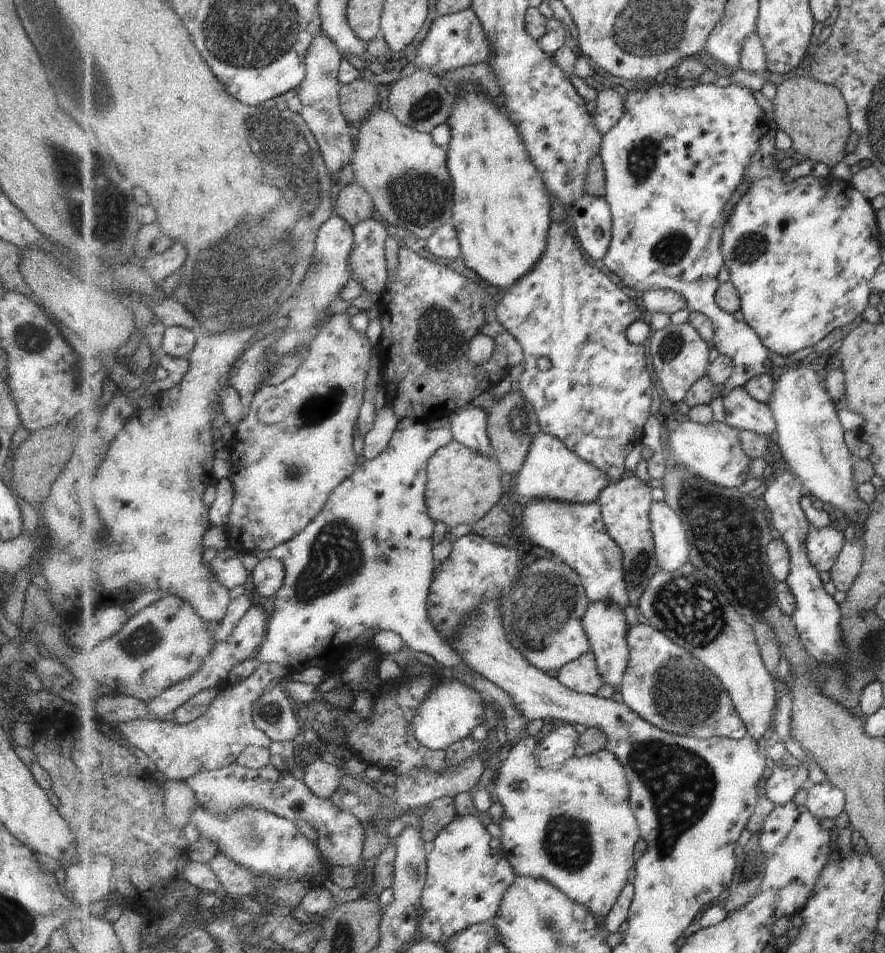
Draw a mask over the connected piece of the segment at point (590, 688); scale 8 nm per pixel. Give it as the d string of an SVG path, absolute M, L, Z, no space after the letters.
M592 650L578 659L569 661L559 671L557 679L561 684L583 694L595 695L601 690L601 686L606 684L599 672L596 656Z

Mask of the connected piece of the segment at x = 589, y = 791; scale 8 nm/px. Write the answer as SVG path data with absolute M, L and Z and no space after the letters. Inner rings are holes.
M539 735L520 739L494 777L492 793L504 810L500 822L503 831L501 846L518 875L549 881L570 899L593 912L605 931L606 916L628 886L627 874L635 867L636 844L642 838L640 824L630 804L632 790L625 767L613 752L605 748L584 757L575 754L560 765L547 768L540 763L539 744Z

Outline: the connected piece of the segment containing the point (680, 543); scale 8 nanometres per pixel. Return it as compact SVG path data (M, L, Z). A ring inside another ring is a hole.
M664 500L653 503L650 519L660 568L679 570L689 560L689 540L681 518Z

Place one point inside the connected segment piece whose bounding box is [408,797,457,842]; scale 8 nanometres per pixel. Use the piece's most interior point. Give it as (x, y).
(435, 816)

